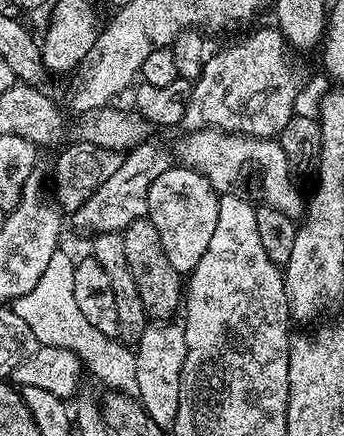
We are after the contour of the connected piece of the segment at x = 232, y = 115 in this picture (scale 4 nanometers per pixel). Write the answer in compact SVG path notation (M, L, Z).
M276 27L258 29L255 33L248 34L243 41L238 41L219 53L211 52L203 63L198 79L193 82L190 102L181 124L190 131L223 129L226 133L244 133L247 137L277 138L284 131L288 119L295 116L294 104L302 89L302 77L294 66L293 55L295 56L286 36Z

